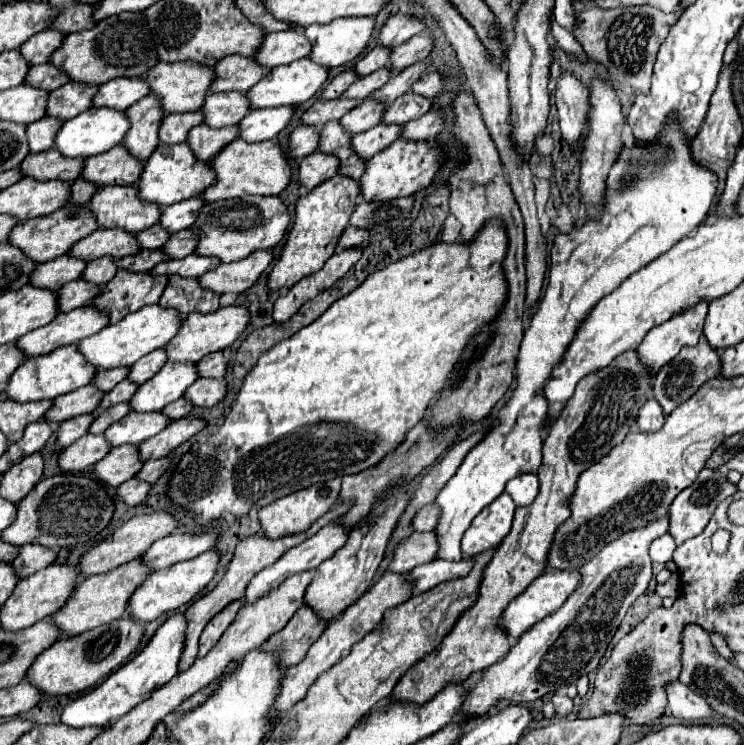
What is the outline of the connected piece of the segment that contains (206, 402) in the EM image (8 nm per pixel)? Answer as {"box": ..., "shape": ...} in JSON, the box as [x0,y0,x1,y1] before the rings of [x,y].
{"box":[184,378,226,406],"shape":[[[198,378],[192,386],[186,388],[184,398],[192,402],[194,406],[214,406],[218,404],[226,394],[226,384],[224,380],[214,380],[214,378]]]}

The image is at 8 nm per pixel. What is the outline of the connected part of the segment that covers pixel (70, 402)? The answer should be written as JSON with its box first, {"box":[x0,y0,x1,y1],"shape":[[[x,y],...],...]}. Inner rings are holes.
{"box":[44,384,104,424],"shape":[[[92,384],[88,386],[82,386],[74,392],[68,392],[68,394],[62,394],[58,396],[54,402],[52,402],[52,408],[46,412],[44,420],[48,424],[58,424],[62,420],[68,420],[72,416],[80,416],[80,414],[90,414],[96,404],[100,402],[100,396],[104,392],[96,390]]]}

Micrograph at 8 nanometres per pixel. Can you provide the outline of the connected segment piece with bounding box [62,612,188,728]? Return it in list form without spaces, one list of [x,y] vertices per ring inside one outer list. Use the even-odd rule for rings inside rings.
[[[184,612],[172,614],[156,630],[156,634],[150,638],[150,642],[130,662],[126,662],[114,674],[110,674],[102,684],[98,684],[98,688],[72,700],[62,712],[62,722],[68,726],[74,726],[74,728],[106,726],[108,722],[116,722],[120,716],[130,712],[136,704],[146,700],[154,690],[162,688],[178,672],[178,662],[184,652],[186,628],[188,628],[186,614]]]

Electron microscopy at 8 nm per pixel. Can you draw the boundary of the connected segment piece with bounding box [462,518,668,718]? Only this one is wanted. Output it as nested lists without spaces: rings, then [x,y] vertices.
[[[668,518],[656,520],[646,528],[626,532],[588,560],[580,568],[582,582],[566,604],[530,628],[530,632],[524,632],[506,658],[484,670],[478,684],[470,686],[472,696],[468,696],[468,708],[464,708],[462,714],[484,716],[500,698],[514,704],[534,702],[548,692],[564,692],[570,684],[576,684],[580,676],[594,672],[628,606],[646,592],[652,578],[648,546],[666,530]]]

